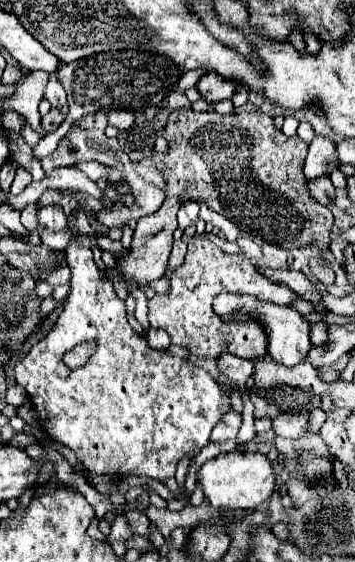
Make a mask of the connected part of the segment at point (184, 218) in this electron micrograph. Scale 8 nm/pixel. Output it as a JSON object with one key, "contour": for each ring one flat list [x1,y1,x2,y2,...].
{"contour":[[187,201,187,203,183,203,183,205,179,207,179,215,177,215,179,227,185,229,185,227,189,227,189,225,195,225,197,215,199,215,199,203,197,203,197,201]]}

